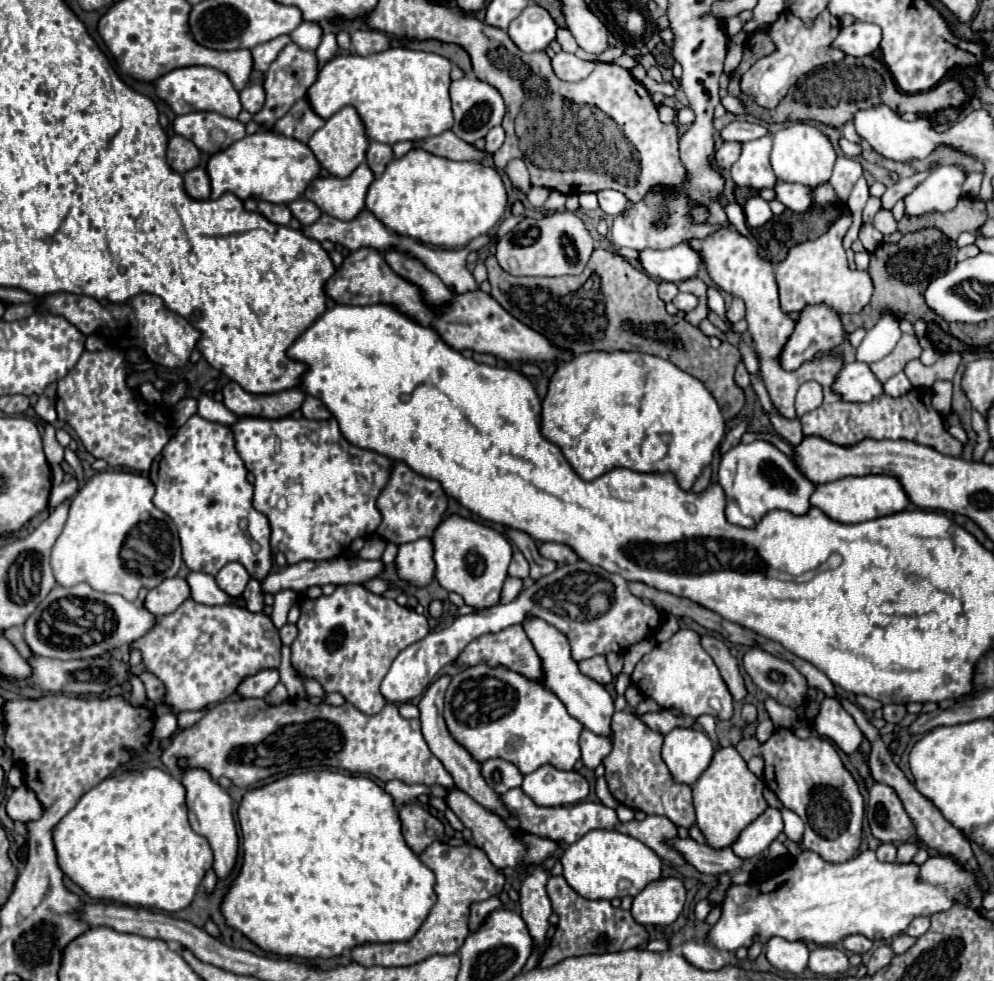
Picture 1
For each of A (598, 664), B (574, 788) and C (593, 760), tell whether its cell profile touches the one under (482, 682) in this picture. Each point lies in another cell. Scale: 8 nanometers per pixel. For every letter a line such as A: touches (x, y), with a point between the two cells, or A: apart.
A: apart
B: touches (551, 766)
C: touches (578, 743)

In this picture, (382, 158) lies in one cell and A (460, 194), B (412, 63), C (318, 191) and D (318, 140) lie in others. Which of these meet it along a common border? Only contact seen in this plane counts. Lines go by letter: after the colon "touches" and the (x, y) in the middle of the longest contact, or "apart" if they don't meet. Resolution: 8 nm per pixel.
A: touches (384, 169)
B: touches (381, 142)
C: touches (370, 169)
D: touches (367, 151)

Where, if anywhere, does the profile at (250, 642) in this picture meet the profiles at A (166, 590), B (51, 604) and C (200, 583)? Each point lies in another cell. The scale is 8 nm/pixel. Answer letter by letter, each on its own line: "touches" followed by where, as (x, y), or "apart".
A: touches (174, 610)
B: touches (148, 632)
C: touches (216, 605)

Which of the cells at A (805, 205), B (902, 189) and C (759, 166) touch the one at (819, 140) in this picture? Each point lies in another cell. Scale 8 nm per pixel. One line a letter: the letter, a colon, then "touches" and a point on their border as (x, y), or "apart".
A: touches (795, 183)
B: apart
C: touches (769, 159)

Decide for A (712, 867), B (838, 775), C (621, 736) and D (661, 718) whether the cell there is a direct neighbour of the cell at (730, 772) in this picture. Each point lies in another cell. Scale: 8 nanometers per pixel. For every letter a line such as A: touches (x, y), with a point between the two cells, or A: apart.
A: touches (716, 848)
B: touches (740, 755)
C: touches (693, 805)
D: apart

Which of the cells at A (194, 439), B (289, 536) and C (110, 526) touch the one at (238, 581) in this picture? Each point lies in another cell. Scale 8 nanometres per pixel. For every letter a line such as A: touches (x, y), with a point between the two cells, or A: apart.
A: touches (235, 562)
B: apart
C: apart

